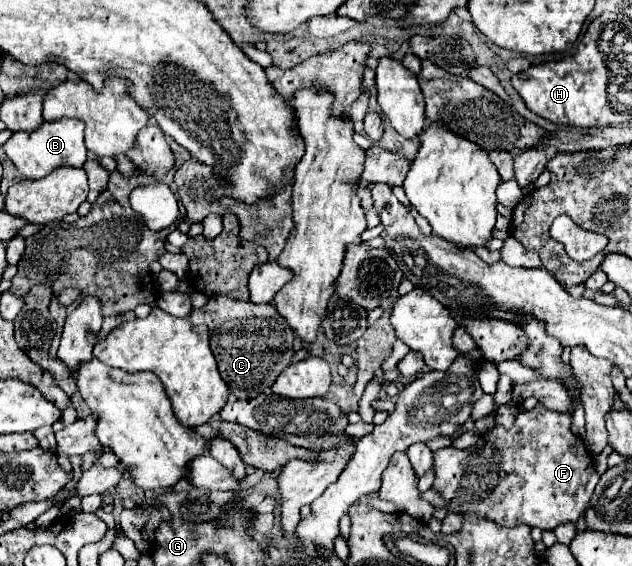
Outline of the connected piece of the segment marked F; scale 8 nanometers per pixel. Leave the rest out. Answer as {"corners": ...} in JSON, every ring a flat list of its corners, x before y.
{"corners":[[538,404,538,406,536,406,534,410,530,410,530,412,524,412,524,410,520,408,520,414,516,416,516,422,514,422,514,426,512,426,510,430,494,428,494,430,490,430,488,434,484,434,476,446,472,446,472,448,468,448,468,450,458,450,458,448,454,448,454,446,436,450,436,452,434,452,436,478,434,478,434,486,432,486,432,488,448,502,448,510,450,510,450,512,456,512,456,514,474,512,474,514,478,514,478,516,482,516,482,518,486,518,486,520,496,522,498,526,510,528,510,526,526,524,526,526,538,526,540,530,554,530,556,526,566,524,566,522,576,524,578,518,584,514,584,510,586,510,586,506,588,506,588,500,590,500,590,496,592,496,592,492,594,492,594,486,598,484,600,476,594,472,590,454,586,452,584,444,572,434,570,426,572,426,572,416,570,416,568,412,550,412,548,408,542,408,542,404]]}

